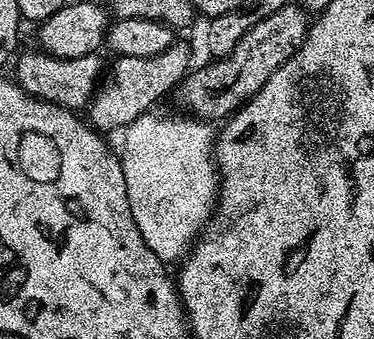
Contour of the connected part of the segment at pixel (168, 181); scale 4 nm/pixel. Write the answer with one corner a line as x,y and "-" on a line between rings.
158,113
141,114
132,125
125,127
126,151
121,151
120,157
124,184
128,184
128,204
132,208
136,228
140,228
140,236
144,236
144,244
156,252
161,262
174,264
189,255
194,239
202,233
218,201
220,179
214,156
216,130
210,127
213,125
209,121
201,118
177,118
174,114

